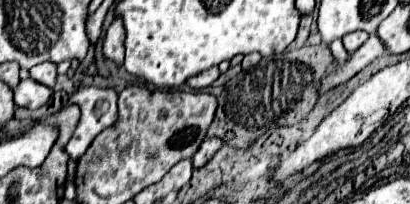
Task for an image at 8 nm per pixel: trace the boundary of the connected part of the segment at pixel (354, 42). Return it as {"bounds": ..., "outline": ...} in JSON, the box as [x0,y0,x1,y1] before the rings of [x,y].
{"bounds":[342,32,368,54],"outline":[[[352,32],[352,34],[348,34],[348,36],[344,36],[342,38],[344,40],[344,46],[346,46],[346,50],[350,52],[350,54],[354,54],[366,40],[368,40],[368,32]]]}

